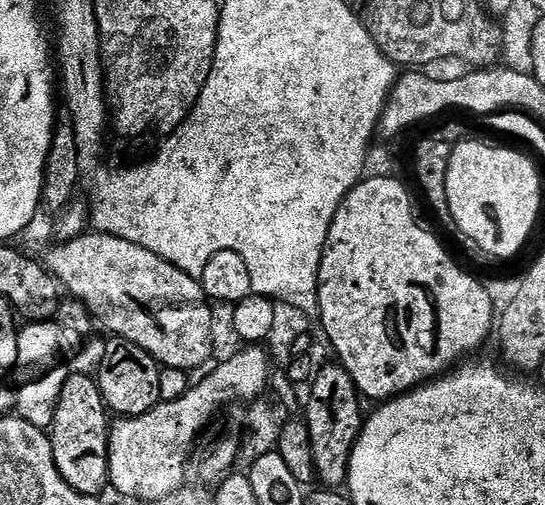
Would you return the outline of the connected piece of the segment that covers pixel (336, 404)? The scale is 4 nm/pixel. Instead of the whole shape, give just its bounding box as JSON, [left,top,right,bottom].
[303,364,363,488]

